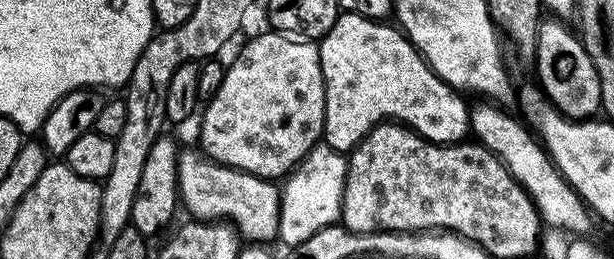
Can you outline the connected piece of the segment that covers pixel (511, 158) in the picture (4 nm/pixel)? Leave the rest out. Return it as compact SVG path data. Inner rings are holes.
M493 102L479 103L482 104L470 111L470 131L473 138L497 155L498 160L512 173L514 180L528 192L531 201L538 207L543 224L550 226L551 223L562 231L586 233L590 227L590 219L592 220L591 212L569 181L558 172L554 162L546 154L545 147L536 138L535 132L521 118L513 119L508 112L501 111Z

